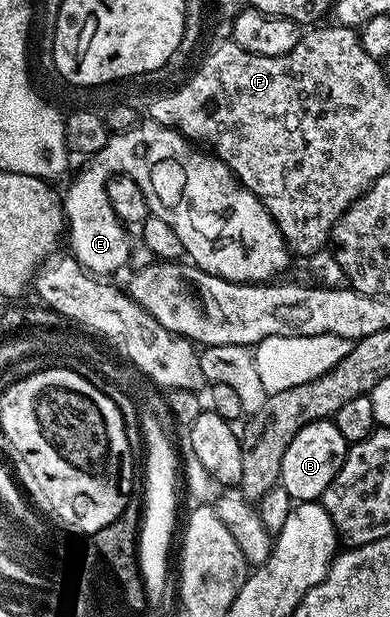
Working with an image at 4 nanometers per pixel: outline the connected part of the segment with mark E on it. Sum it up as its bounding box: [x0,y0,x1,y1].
[63,151,132,277]

